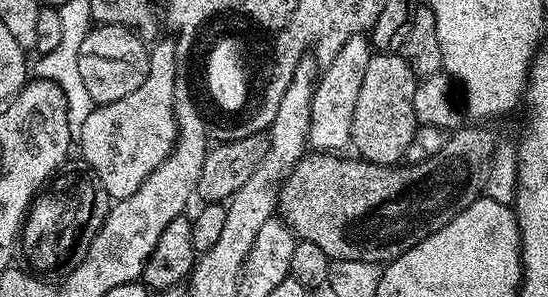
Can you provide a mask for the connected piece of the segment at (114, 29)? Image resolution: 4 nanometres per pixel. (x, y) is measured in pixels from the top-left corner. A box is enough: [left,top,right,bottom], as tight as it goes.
[79,24,149,105]

